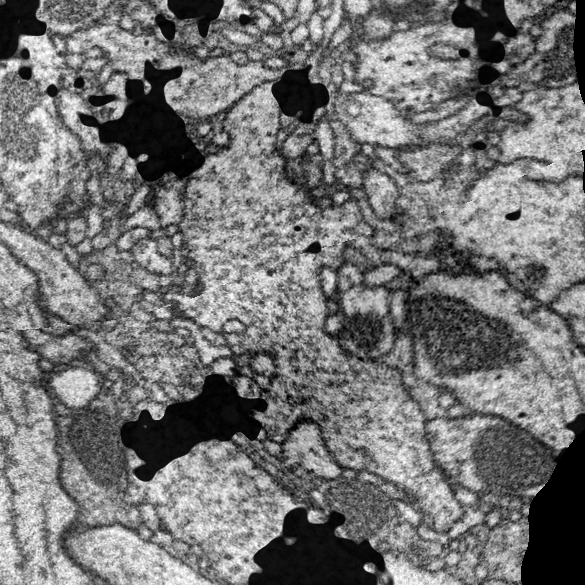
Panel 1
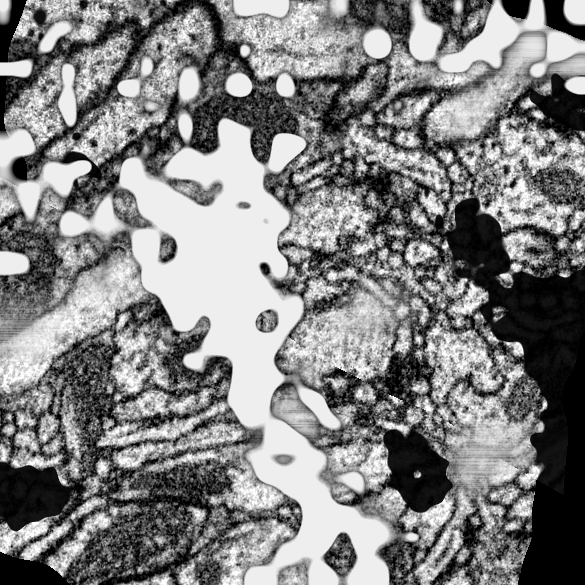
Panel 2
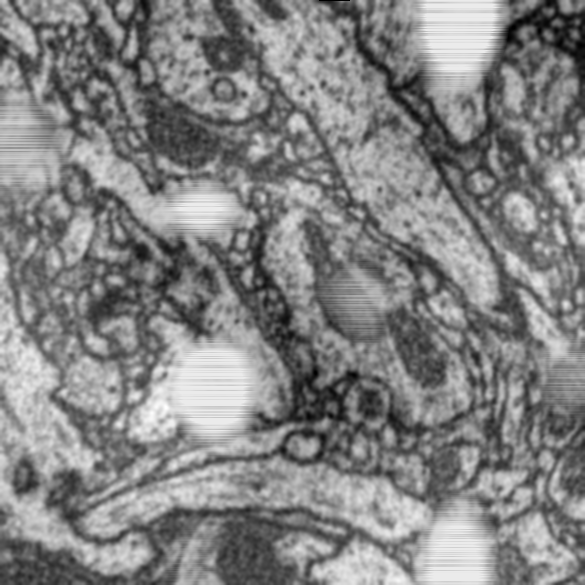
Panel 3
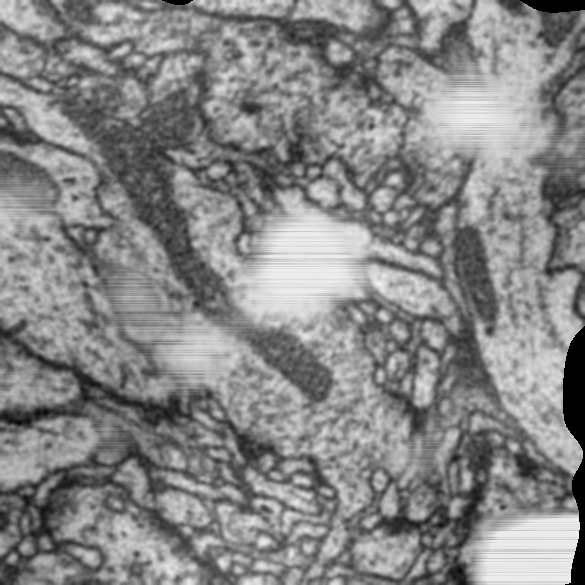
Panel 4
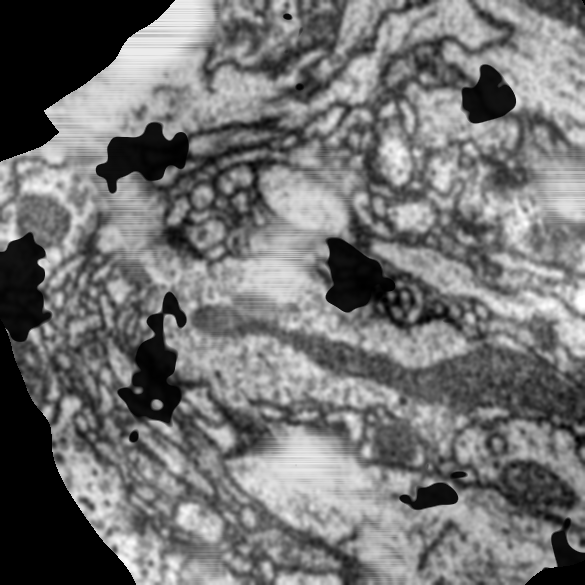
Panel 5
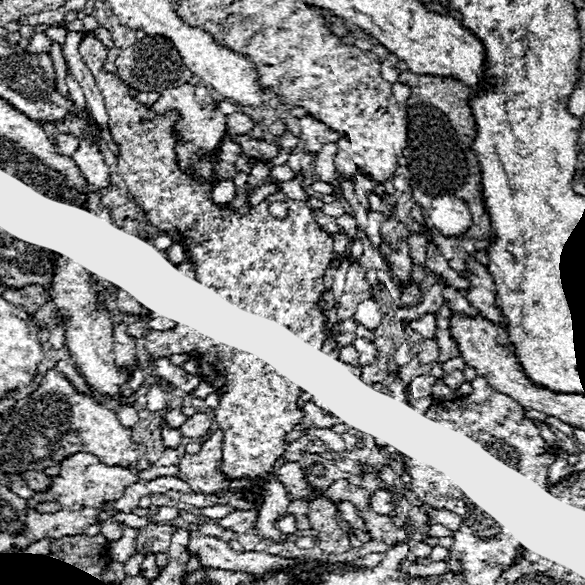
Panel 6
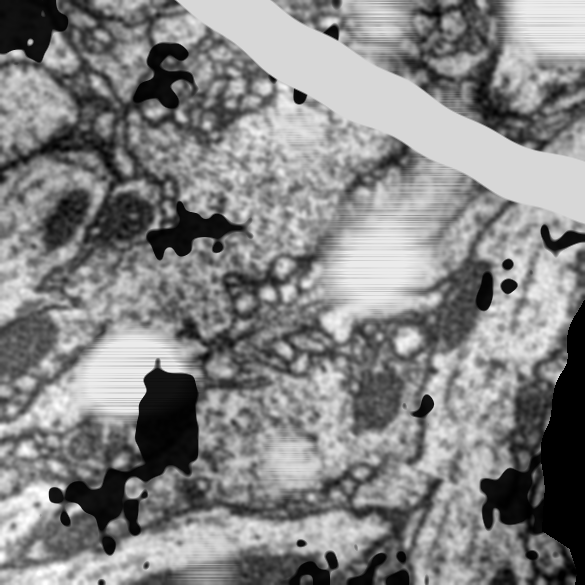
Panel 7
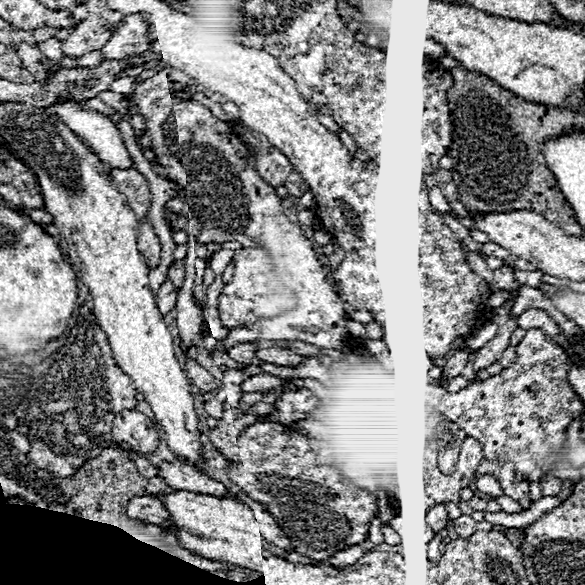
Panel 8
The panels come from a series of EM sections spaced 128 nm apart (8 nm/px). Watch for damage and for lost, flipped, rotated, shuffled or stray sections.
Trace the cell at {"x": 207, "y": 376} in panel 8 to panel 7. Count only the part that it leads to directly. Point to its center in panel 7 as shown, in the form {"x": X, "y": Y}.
{"x": 262, "y": 85}

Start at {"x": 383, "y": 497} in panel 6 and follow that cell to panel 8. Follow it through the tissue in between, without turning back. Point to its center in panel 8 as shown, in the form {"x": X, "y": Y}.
{"x": 436, "y": 518}

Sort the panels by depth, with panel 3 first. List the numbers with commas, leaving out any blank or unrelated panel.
3, 5, 4, 7, 1, 6, 2, 8

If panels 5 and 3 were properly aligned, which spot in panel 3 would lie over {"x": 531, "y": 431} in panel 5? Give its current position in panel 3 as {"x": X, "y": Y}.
{"x": 186, "y": 85}

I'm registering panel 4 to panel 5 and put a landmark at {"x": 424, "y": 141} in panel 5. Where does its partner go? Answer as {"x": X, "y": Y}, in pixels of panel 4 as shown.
{"x": 405, "y": 145}

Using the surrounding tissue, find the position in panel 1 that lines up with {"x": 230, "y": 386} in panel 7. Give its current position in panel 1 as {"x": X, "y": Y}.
{"x": 284, "y": 477}

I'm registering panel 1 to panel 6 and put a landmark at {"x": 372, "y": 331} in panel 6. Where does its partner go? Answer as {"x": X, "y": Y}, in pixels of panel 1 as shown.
{"x": 146, "y": 237}

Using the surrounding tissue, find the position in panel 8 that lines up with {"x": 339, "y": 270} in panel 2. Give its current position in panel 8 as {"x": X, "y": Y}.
{"x": 338, "y": 278}

